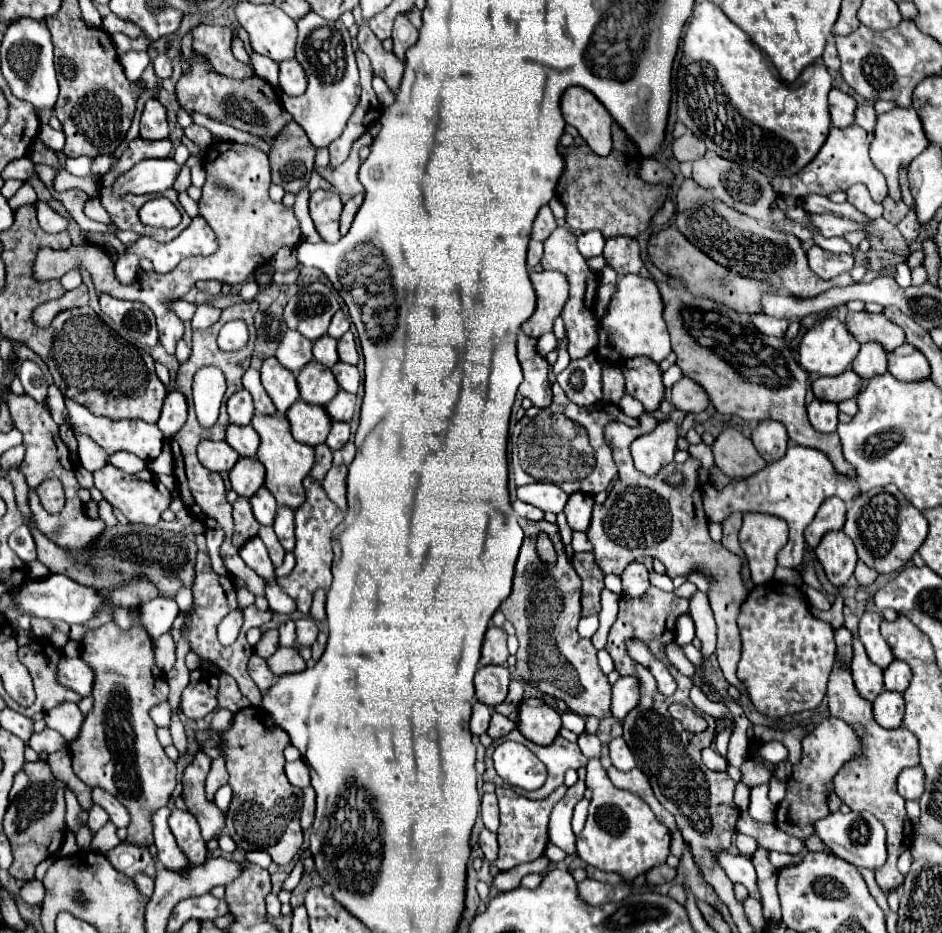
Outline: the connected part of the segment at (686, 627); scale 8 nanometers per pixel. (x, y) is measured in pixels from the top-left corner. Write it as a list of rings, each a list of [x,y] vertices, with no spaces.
[[[682,615],[678,621],[676,621],[676,637],[674,641],[684,647],[688,643],[692,643],[694,639],[694,623],[692,623],[692,617],[690,615]]]

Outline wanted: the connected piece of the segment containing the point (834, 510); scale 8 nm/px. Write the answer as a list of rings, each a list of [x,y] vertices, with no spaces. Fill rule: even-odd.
[[[830,497],[826,499],[818,513],[814,515],[812,523],[806,527],[804,531],[804,539],[810,547],[816,547],[822,539],[822,535],[826,531],[838,531],[844,527],[844,519],[846,519],[846,503],[838,497]]]

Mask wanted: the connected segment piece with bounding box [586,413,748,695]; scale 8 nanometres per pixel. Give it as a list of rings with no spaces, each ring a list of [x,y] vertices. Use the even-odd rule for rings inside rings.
[[[644,413],[640,417],[640,427],[628,427],[624,423],[608,423],[604,429],[604,437],[608,447],[612,447],[614,463],[618,467],[618,481],[608,493],[606,501],[602,505],[596,505],[592,511],[592,523],[588,527],[588,541],[594,547],[594,557],[598,567],[604,573],[616,573],[620,575],[626,565],[640,557],[652,557],[660,559],[670,577],[676,575],[688,575],[694,567],[700,567],[714,575],[718,583],[708,593],[710,607],[714,611],[714,619],[718,625],[718,643],[716,643],[716,659],[718,665],[730,685],[734,685],[742,695],[748,695],[744,683],[736,677],[736,665],[740,659],[740,635],[738,635],[738,615],[740,605],[744,603],[748,595],[746,581],[742,577],[744,561],[722,547],[722,543],[714,543],[708,535],[708,519],[702,509],[702,495],[698,485],[698,469],[700,461],[688,459],[682,465],[670,463],[664,467],[662,473],[656,477],[646,477],[644,473],[634,469],[632,457],[630,457],[630,443],[644,435],[646,431],[652,431],[658,425],[658,419]],[[672,473],[682,473],[684,483],[672,487],[666,477]],[[696,491],[696,499],[694,499]]]

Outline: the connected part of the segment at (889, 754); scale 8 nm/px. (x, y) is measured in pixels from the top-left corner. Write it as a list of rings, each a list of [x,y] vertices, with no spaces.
[[[834,669],[828,679],[828,699],[830,699],[830,715],[836,719],[846,721],[864,743],[864,751],[860,753],[860,759],[854,759],[852,763],[846,763],[840,767],[840,771],[834,775],[834,793],[846,803],[852,811],[872,811],[880,823],[886,827],[886,847],[888,847],[888,861],[882,869],[876,871],[876,883],[884,893],[890,893],[890,889],[902,885],[900,873],[896,869],[896,859],[910,847],[914,833],[912,825],[906,817],[904,799],[896,791],[896,779],[902,769],[918,765],[918,739],[908,729],[884,729],[880,727],[872,717],[872,703],[862,699],[856,693],[854,681],[850,671],[846,669]]]

